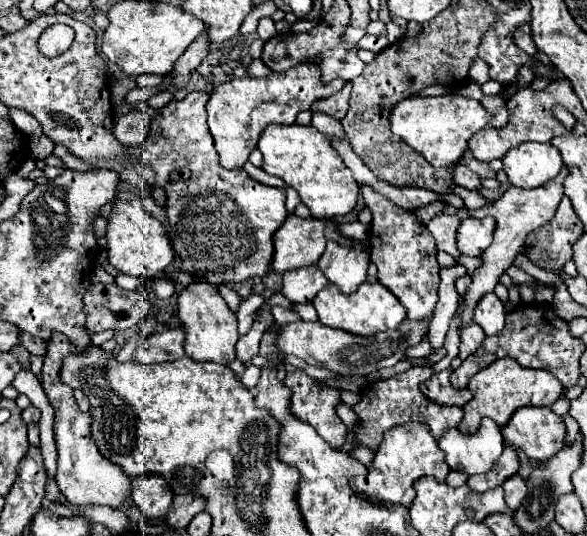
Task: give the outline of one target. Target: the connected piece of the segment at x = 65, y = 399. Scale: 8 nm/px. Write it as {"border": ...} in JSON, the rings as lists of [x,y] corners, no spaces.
{"border":[[[54,334],[50,340],[46,340],[46,354],[44,354],[44,366],[42,366],[42,388],[48,398],[48,402],[54,408],[54,442],[58,450],[58,474],[56,484],[60,492],[66,496],[66,500],[74,506],[86,506],[86,504],[104,504],[118,508],[126,498],[130,490],[130,478],[122,472],[118,464],[112,464],[108,458],[104,458],[92,436],[90,436],[90,424],[92,416],[82,412],[72,396],[72,390],[68,384],[62,384],[60,380],[60,368],[62,360],[70,354],[82,354],[84,348],[74,346],[64,334]]]}

